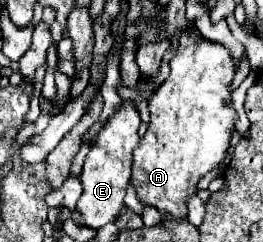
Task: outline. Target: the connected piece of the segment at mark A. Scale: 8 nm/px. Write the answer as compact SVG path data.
M192 30L180 36L170 76L156 88L148 102L150 124L134 152L132 186L144 206L154 206L162 218L188 216L186 202L196 194L198 180L218 166L230 146L236 112L230 100L230 82L236 74L230 52L222 44L194 38Z

